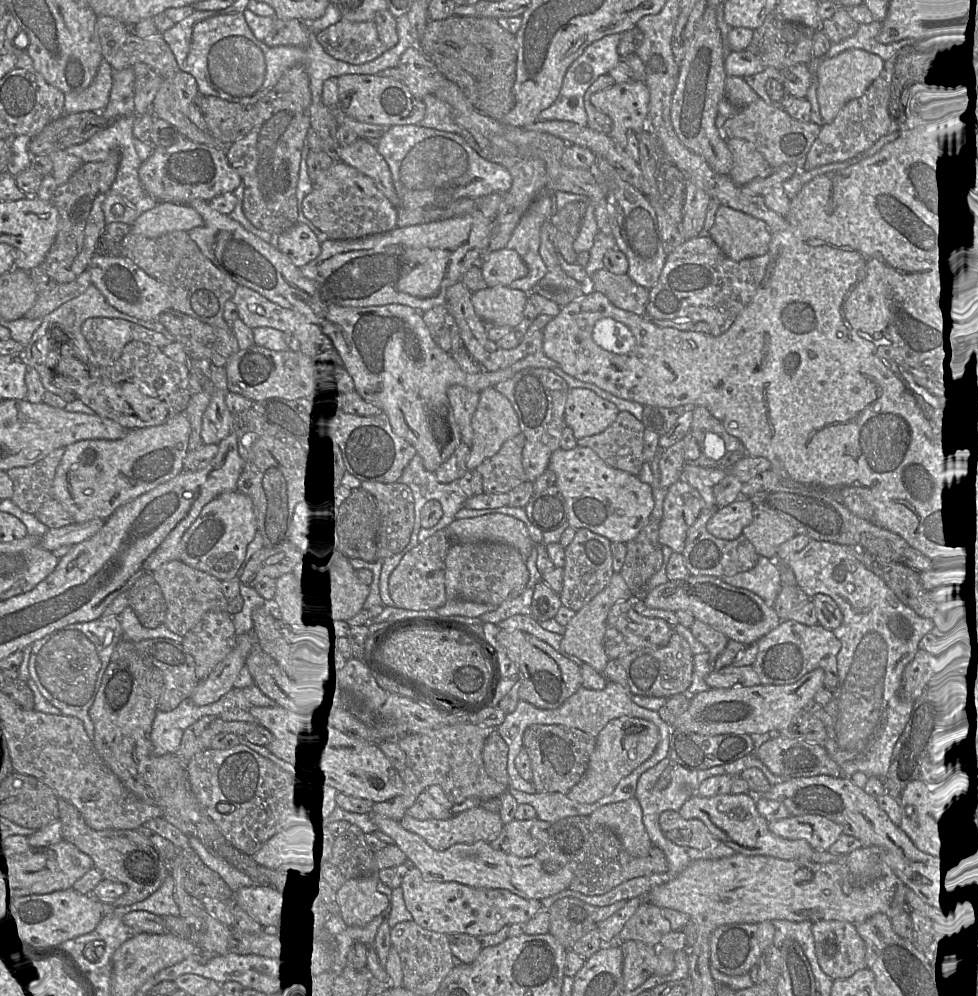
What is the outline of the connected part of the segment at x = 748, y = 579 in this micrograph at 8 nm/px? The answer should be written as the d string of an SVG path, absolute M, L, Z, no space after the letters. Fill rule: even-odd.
M759 556L757 564L752 569L719 578L731 586L753 592L772 608L782 587L779 564L774 559L762 556Z

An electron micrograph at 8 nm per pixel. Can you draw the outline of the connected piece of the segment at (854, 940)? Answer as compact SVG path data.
M818 920L813 922L812 933L818 962L833 980L846 979L867 968L865 942L855 923Z

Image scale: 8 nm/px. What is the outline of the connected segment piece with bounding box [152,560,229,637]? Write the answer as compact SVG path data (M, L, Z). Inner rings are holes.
M172 560L161 565L152 575L159 585L166 605L165 626L184 637L210 611L228 611L228 600L222 593L218 578L195 569L180 560Z

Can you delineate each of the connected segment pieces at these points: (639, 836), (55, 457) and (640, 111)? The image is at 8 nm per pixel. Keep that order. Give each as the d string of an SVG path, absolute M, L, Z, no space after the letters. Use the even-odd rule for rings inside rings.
M635 796L597 808L589 815L592 823L611 829L632 856L646 856L652 848L643 823L643 811Z
M57 448L31 466L8 470L14 485L11 499L21 510L36 515L45 502L54 499L54 478L65 450Z
M644 82L615 83L593 93L590 103L611 118L612 129L608 134L624 149L627 144L627 130L639 133L647 128L649 90Z

